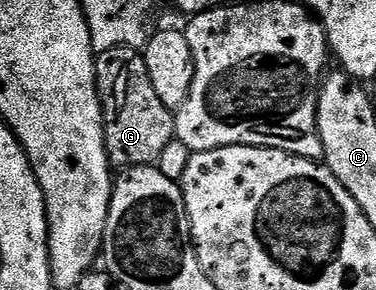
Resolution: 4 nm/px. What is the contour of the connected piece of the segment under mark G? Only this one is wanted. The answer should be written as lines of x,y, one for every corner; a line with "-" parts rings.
129,47
98,55
97,89
105,111
105,145
110,165
117,170
156,165
163,150
175,139
177,122
174,109
163,106
159,94
155,94
155,86
151,86
144,55

